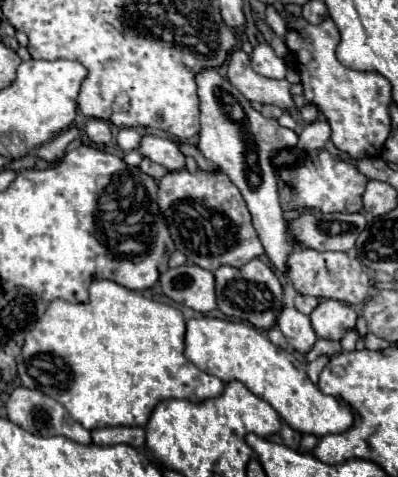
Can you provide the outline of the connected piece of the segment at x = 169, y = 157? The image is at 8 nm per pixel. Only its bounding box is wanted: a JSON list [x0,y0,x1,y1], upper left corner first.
[137,134,185,170]

